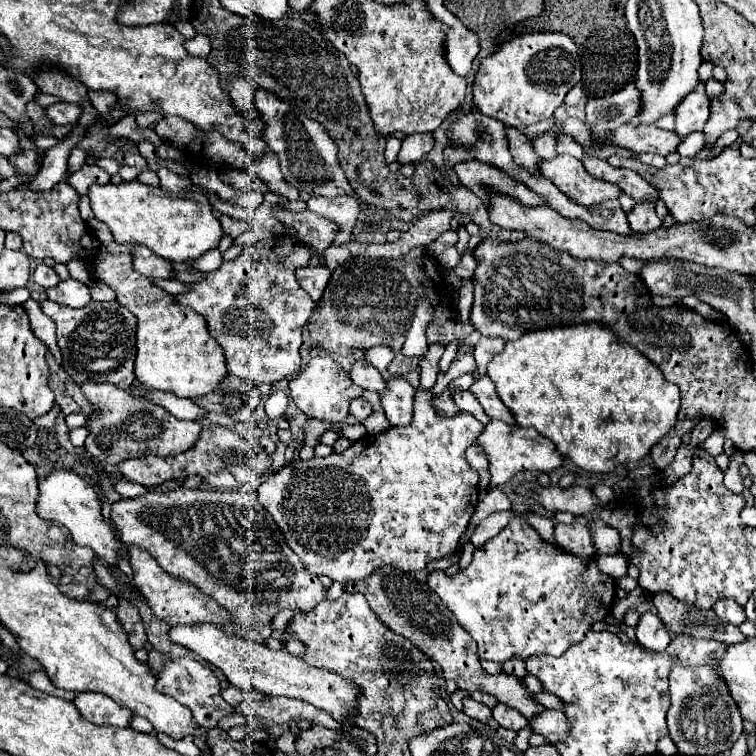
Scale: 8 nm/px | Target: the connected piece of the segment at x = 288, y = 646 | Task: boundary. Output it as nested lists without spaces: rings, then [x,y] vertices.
[[[286,633],[286,637],[284,637],[282,643],[284,643],[284,651],[288,651],[290,655],[304,657],[304,645],[292,633]]]

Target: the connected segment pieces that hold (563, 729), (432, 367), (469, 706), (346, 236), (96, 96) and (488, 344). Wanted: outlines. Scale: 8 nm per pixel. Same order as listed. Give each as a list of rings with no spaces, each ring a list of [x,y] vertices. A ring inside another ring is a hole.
[[[542,709],[540,715],[528,719],[528,727],[532,729],[532,733],[542,735],[548,743],[558,743],[568,733],[564,713],[556,709]]]
[[[434,343],[434,345],[428,349],[426,357],[418,363],[418,367],[420,367],[420,385],[422,385],[424,389],[430,389],[430,387],[436,383],[438,361],[440,361],[440,357],[442,357],[442,351],[444,351],[444,347],[438,345],[438,343]]]
[[[466,697],[464,699],[464,713],[480,723],[486,723],[490,717],[492,717],[492,709],[482,705],[482,703],[476,703],[472,697]]]
[[[310,197],[308,199],[308,209],[314,211],[316,215],[322,215],[334,223],[338,223],[342,227],[342,231],[336,235],[336,245],[342,245],[346,241],[352,239],[352,229],[356,227],[358,221],[358,201],[356,197],[336,197],[336,199],[328,199],[328,197]]]
[[[89,90],[88,96],[100,115],[110,111],[110,107],[116,102],[116,96],[113,92]]]
[[[480,337],[480,341],[474,345],[474,359],[476,359],[476,365],[478,365],[478,373],[480,375],[486,375],[486,365],[488,361],[498,355],[502,349],[504,349],[506,341],[496,337]]]

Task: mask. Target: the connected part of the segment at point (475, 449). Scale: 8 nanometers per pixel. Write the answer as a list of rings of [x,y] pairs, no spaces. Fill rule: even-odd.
[[[472,445],[468,451],[466,451],[466,459],[468,463],[478,471],[478,469],[488,469],[488,457],[484,455],[484,449],[478,447],[478,445]]]

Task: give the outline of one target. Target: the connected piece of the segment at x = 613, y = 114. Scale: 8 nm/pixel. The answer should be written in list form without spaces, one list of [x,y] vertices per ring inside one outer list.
[[[628,83],[624,89],[600,97],[590,99],[586,105],[586,123],[592,127],[596,135],[604,135],[622,123],[628,123],[640,113],[640,91],[636,91],[634,83]]]

